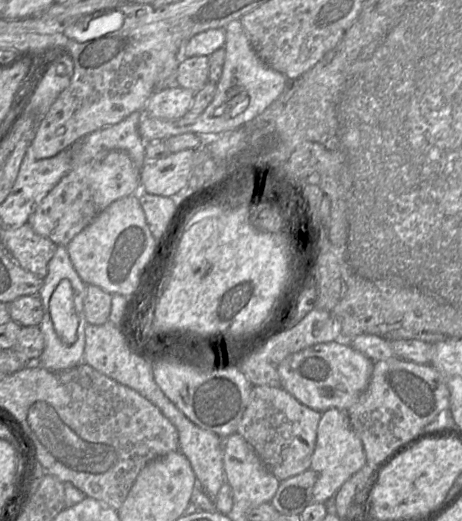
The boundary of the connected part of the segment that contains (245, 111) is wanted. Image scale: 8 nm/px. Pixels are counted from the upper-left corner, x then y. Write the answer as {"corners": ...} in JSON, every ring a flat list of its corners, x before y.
{"corners":[[240,19,231,21,225,29,225,62,211,103,201,114,188,112,178,119,159,119,144,114,139,133,145,142,164,140,184,133,195,133,208,138,207,135,235,130,260,115,283,92,288,83,287,77,259,57]]}

